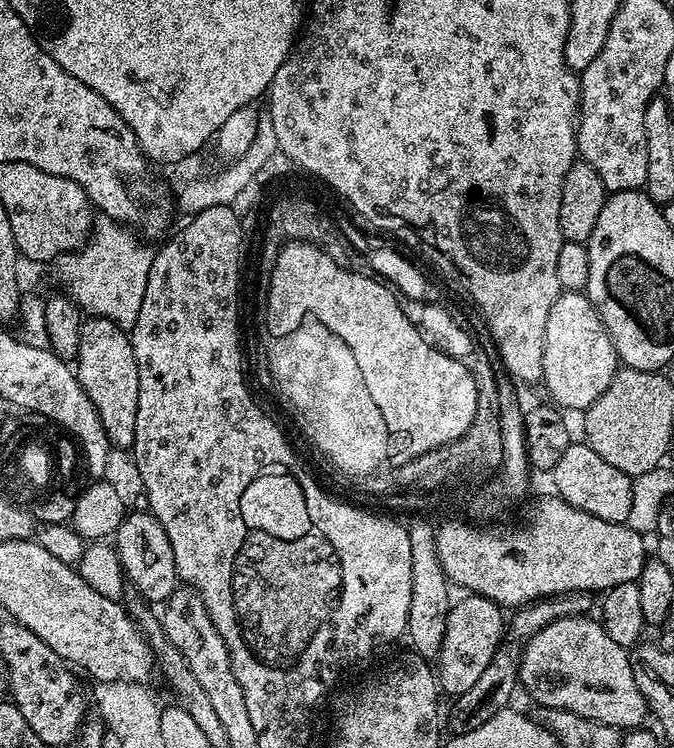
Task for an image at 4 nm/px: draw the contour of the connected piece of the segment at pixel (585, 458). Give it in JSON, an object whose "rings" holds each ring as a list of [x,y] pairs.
{"rings":[[[573,442],[566,454],[562,454],[558,466],[552,468],[550,479],[556,483],[555,491],[560,499],[565,500],[570,506],[586,514],[594,514],[594,518],[602,518],[602,522],[628,523],[633,477],[618,470],[618,466],[610,466],[606,458],[594,454],[587,442]]]}

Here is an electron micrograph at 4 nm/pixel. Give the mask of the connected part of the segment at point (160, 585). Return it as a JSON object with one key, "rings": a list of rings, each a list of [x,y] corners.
{"rings":[[[147,510],[129,511],[118,526],[114,537],[116,555],[120,557],[120,565],[125,577],[137,588],[145,601],[167,601],[178,586],[174,550],[170,550],[170,538],[166,538],[166,530],[158,522],[158,518]]]}

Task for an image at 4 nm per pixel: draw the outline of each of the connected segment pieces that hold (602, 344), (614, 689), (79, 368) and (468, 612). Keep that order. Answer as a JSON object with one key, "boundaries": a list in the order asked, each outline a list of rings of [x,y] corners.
{"boundaries":[[[[561,291],[554,306],[550,306],[550,318],[546,318],[546,350],[542,350],[542,370],[544,371],[542,383],[548,388],[549,397],[564,410],[588,408],[594,402],[594,398],[598,398],[598,394],[602,394],[602,390],[610,386],[617,367],[616,348],[612,345],[612,339],[598,310],[594,310],[587,295],[584,292]]],[[[591,615],[563,616],[548,626],[542,626],[523,641],[522,679],[528,696],[542,708],[561,708],[578,714],[578,718],[590,718],[590,722],[602,722],[621,730],[639,728],[649,719],[648,703],[634,682],[634,670],[629,649],[618,646],[606,634],[604,625]]],[[[88,316],[80,325],[80,350],[74,371],[82,390],[86,390],[86,398],[98,410],[102,430],[106,430],[113,449],[131,449],[138,422],[138,358],[134,358],[131,335],[112,320]]],[[[468,594],[463,597],[465,600],[458,599],[448,609],[447,615],[444,616],[444,633],[442,634],[441,646],[438,653],[434,657],[434,671],[436,674],[436,682],[441,693],[444,692],[448,698],[455,698],[466,694],[466,690],[470,690],[470,686],[474,686],[474,682],[478,682],[478,678],[482,678],[482,674],[486,674],[486,666],[489,666],[491,659],[494,658],[496,648],[502,643],[500,631],[505,631],[506,620],[502,615],[500,605],[495,604],[492,600],[487,600],[484,596]]]]}

